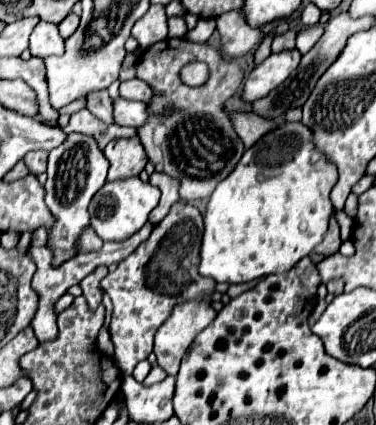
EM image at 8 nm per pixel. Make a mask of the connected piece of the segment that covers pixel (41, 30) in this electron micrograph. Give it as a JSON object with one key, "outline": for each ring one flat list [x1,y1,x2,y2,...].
{"outline":[[39,22,31,34,29,50,33,56,51,56,51,54,63,54,65,52,65,40,59,34,57,24,51,22]]}

